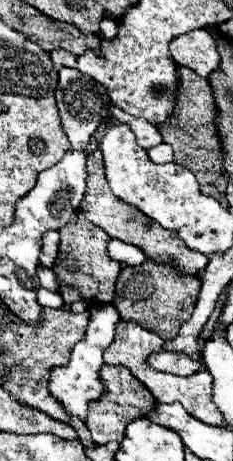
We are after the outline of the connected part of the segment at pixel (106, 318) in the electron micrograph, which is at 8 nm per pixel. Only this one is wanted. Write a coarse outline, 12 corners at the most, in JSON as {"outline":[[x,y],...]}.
{"outline":[[111,303],[89,311],[85,341],[69,365],[53,367],[49,393],[69,415],[87,417],[87,403],[105,387],[103,351],[119,313]]}

